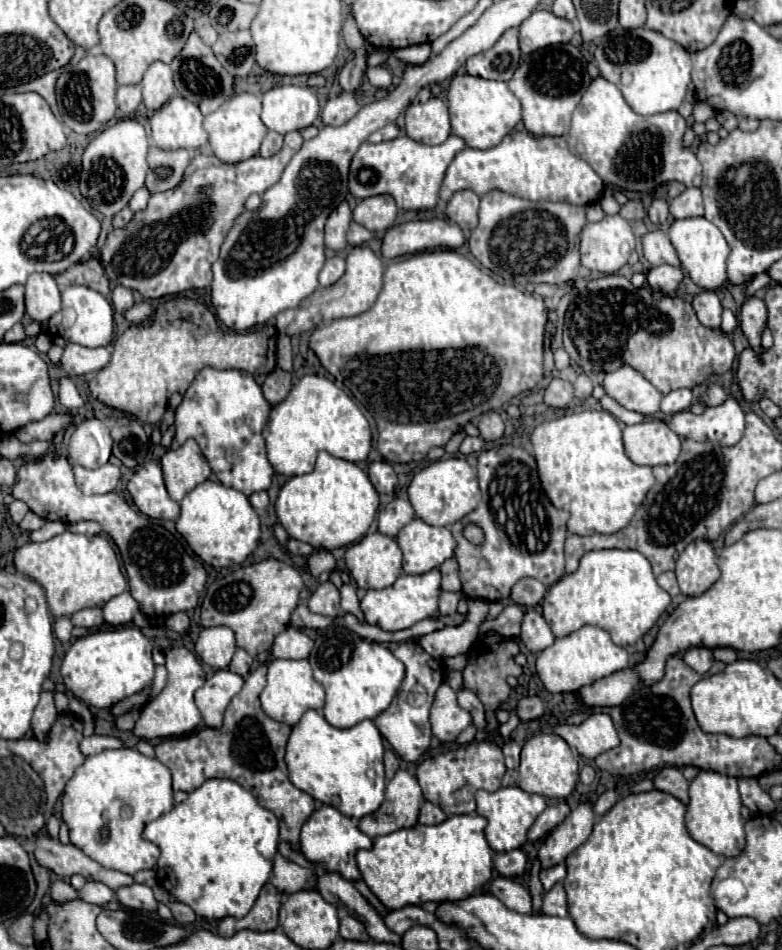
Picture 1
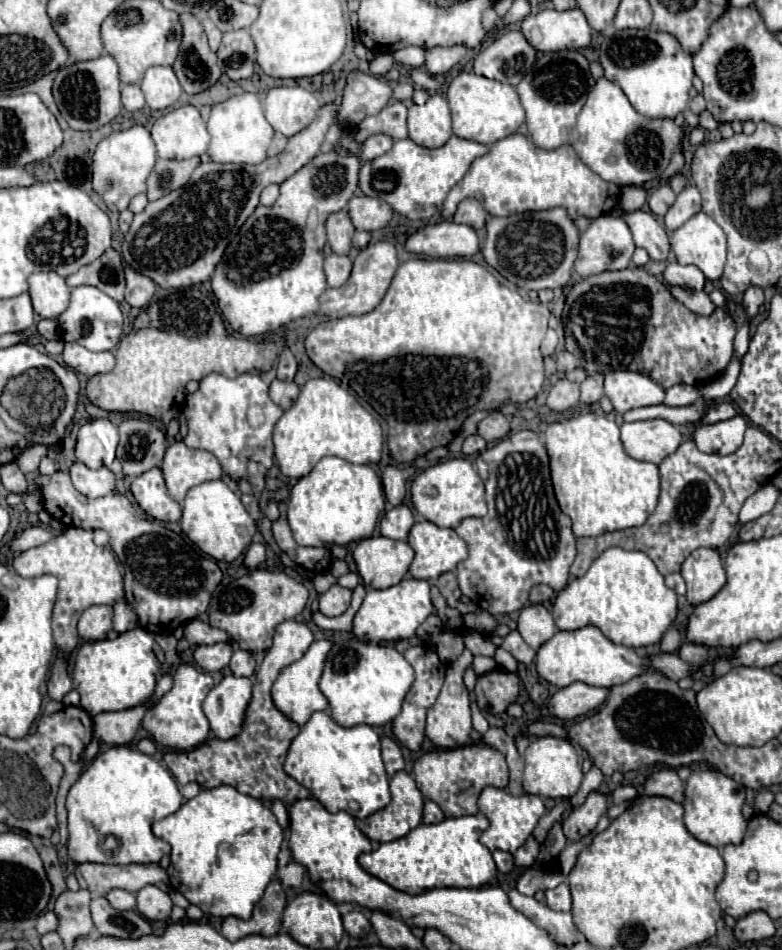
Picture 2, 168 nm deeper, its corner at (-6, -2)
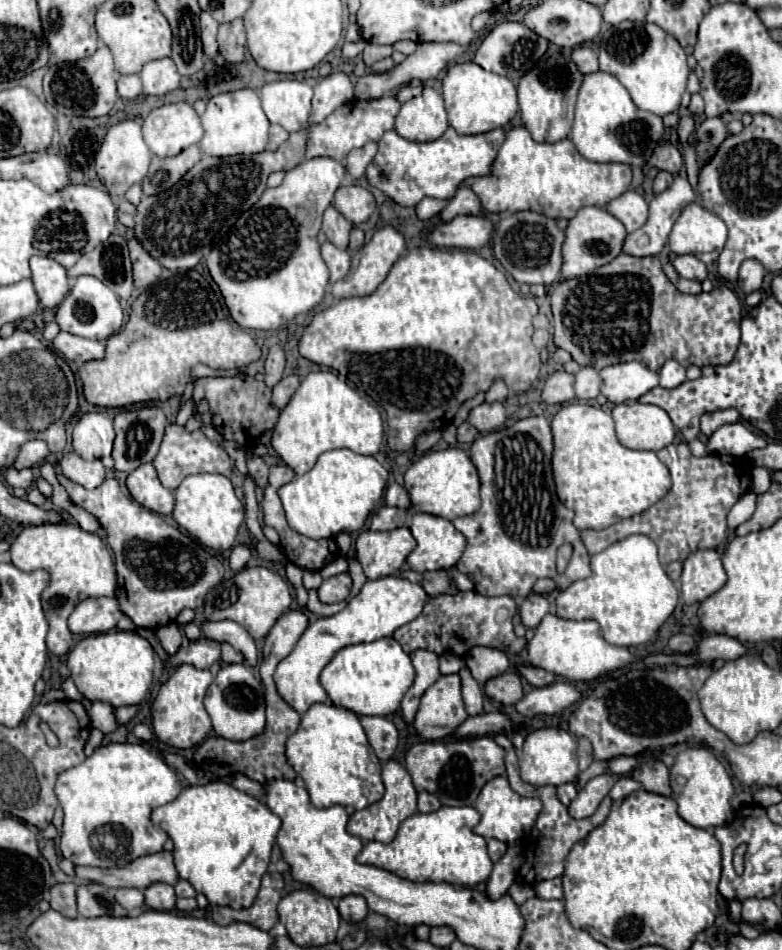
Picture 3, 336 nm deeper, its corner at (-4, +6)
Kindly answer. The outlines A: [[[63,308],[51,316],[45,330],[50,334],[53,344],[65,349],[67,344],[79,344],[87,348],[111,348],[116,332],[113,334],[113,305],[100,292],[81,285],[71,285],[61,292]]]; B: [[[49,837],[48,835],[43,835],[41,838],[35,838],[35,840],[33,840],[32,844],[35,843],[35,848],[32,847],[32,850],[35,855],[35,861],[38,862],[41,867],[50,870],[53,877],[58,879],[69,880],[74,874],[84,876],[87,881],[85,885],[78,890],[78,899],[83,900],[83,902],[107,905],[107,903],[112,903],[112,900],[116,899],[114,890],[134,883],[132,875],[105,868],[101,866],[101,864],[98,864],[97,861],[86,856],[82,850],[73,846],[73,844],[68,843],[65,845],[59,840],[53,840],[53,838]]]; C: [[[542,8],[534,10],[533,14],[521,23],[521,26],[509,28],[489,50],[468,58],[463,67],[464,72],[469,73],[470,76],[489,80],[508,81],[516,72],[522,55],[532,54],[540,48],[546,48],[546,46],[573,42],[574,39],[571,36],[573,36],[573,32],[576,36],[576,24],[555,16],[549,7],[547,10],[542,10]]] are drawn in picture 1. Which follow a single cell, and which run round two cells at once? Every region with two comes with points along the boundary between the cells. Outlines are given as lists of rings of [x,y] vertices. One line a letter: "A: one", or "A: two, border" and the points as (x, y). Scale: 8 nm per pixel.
A: one
B: two, border (87, 880), (101, 881), (113, 890)
C: two, border (519, 27), (518, 46), (522, 54)

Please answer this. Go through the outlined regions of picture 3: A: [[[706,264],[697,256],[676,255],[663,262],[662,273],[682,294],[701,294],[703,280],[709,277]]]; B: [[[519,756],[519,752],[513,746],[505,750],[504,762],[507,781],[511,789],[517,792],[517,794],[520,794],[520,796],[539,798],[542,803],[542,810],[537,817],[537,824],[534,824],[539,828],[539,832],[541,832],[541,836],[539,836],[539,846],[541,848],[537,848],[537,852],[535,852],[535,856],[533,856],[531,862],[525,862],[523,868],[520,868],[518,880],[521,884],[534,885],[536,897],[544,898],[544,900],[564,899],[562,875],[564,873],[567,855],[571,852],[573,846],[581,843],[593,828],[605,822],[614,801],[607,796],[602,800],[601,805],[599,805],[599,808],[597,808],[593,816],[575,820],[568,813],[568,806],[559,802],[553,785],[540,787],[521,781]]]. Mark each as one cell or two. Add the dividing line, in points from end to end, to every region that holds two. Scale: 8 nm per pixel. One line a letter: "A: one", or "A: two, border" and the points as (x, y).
A: two, border (671, 259), (673, 268), (682, 277), (687, 277), (700, 283)
B: two, border (561, 877), (541, 879), (534, 885)

